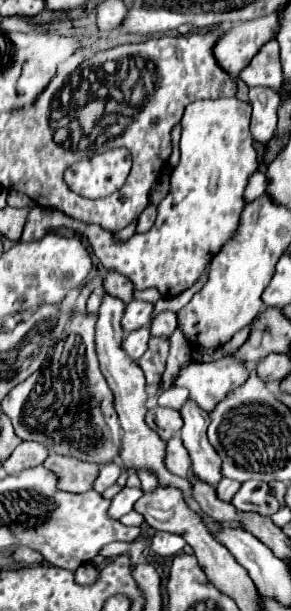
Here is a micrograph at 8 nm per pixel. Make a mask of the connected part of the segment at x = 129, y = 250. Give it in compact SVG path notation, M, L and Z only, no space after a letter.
M236 97L188 105L182 117L180 153L180 163L170 175L168 195L158 203L158 217L148 233L114 245L114 235L100 225L86 225L56 209L34 207L24 225L22 239L36 241L42 239L50 227L66 225L80 231L94 247L100 263L106 269L126 275L136 291L154 287L162 297L184 293L202 277L212 257L236 235L240 225L246 205L244 189L248 177L258 169L258 155L250 133L250 105Z

